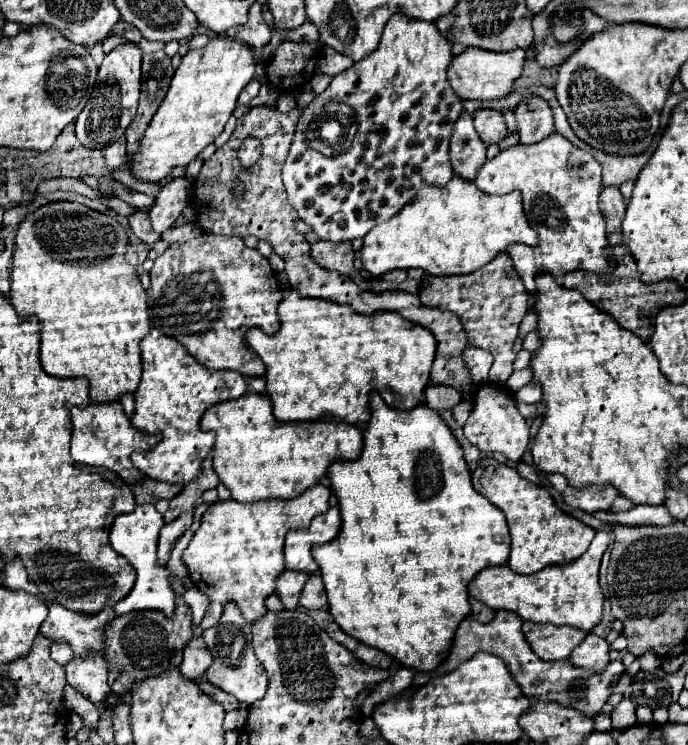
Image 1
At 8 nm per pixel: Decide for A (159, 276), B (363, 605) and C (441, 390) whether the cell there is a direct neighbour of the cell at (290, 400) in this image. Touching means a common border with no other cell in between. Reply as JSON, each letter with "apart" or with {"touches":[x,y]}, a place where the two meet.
{"A":{"touches":[264,333]},"B":{"touches":[385,404]},"C":{"touches":[423,391]}}

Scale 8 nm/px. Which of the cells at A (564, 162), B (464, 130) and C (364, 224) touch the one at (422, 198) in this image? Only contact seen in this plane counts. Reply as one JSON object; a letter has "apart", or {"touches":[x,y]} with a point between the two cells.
{"A":{"touches":[523,210]},"B":{"touches":[463,177]},"C":{"touches":[407,201]}}

